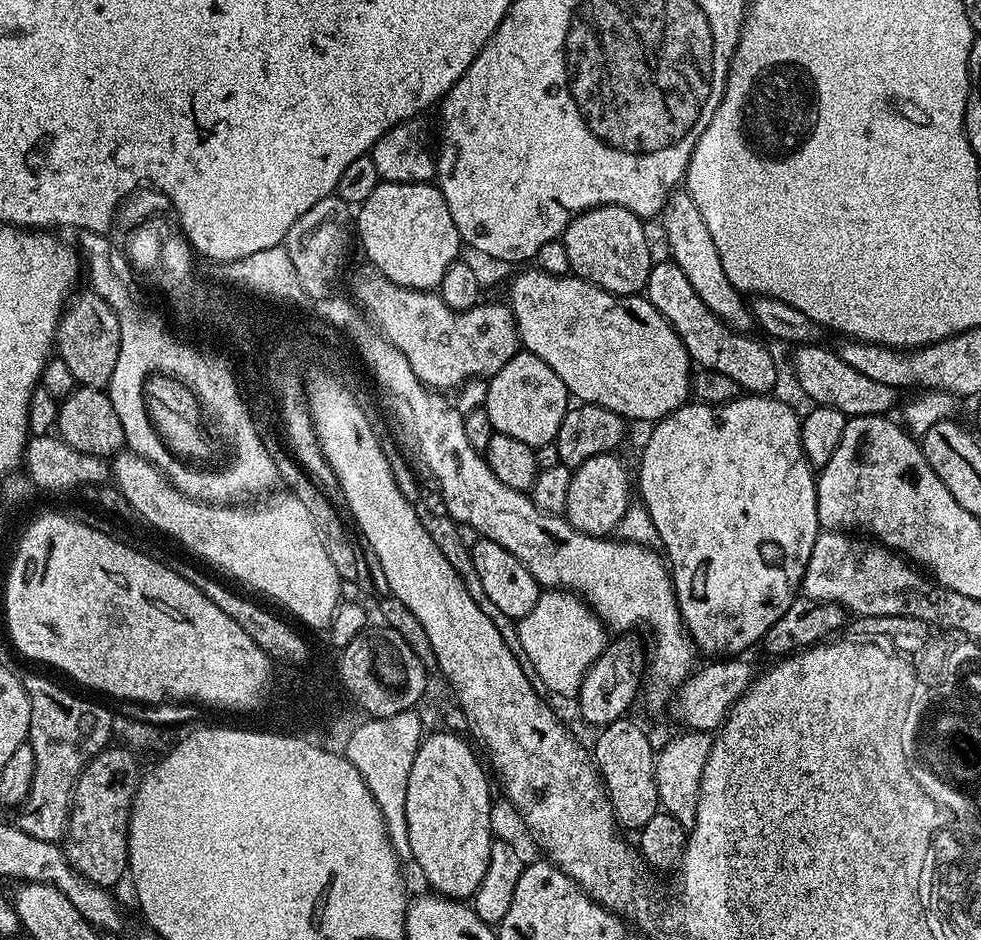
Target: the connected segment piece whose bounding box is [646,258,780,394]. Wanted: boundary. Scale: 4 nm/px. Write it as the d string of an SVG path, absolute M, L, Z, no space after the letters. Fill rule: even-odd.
M671 259L653 263L648 275L646 298L670 322L670 326L682 338L688 351L688 357L693 365L700 368L718 370L718 374L727 374L731 380L748 394L768 394L773 391L780 372L776 369L776 360L772 352L763 344L763 339L755 340L755 335L736 332L730 326L723 324L719 318L694 294L694 286L686 279L686 274L678 270Z

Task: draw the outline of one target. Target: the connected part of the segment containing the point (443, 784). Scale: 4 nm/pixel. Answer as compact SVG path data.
M455 731L436 732L425 735L420 742L420 748L414 754L414 766L410 766L410 782L406 786L406 826L410 830L410 850L414 864L420 867L422 875L428 879L428 884L433 893L449 896L452 900L461 902L467 901L478 890L483 876L486 874L486 866L490 866L490 846L494 839L492 833L492 796L488 793L488 776L484 773L484 768L480 765L480 760L476 757L476 752L460 736L455 736Z

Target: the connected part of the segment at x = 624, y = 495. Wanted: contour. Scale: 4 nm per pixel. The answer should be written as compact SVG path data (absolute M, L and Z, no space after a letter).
M610 452L598 454L594 458L586 458L582 466L574 469L564 511L564 516L570 526L574 526L574 530L608 538L619 529L626 510L634 503L634 480L628 477L627 466L618 457Z

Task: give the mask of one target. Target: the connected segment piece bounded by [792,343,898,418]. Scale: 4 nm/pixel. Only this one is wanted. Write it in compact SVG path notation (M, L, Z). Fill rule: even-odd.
M815 343L799 345L793 352L795 354L792 362L796 380L801 390L812 400L811 403L841 410L849 418L879 416L890 412L889 409L898 396L897 389L882 382L875 382L874 378L868 378L866 374L851 369L837 351L826 350L822 344Z

